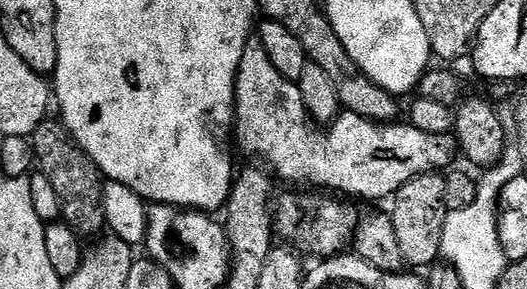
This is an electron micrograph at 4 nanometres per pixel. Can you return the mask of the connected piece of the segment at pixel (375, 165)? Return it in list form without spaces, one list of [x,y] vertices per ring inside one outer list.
[[[259,37],[249,38],[236,73],[234,142],[237,147],[240,145],[252,160],[259,160],[265,167],[270,168],[277,179],[310,182],[314,186],[325,186],[328,189],[325,191],[339,192],[344,196],[357,194],[360,198],[391,199],[400,191],[402,184],[414,180],[414,176],[447,171],[453,165],[451,162],[458,158],[456,139],[452,134],[422,132],[422,128],[414,128],[400,120],[385,124],[344,112],[327,127],[328,135],[325,138],[320,130],[323,129],[317,128],[308,115],[299,85],[286,80],[286,76],[282,76],[282,72],[278,72],[278,68],[270,64],[270,56],[266,56],[266,48],[262,48]]]

